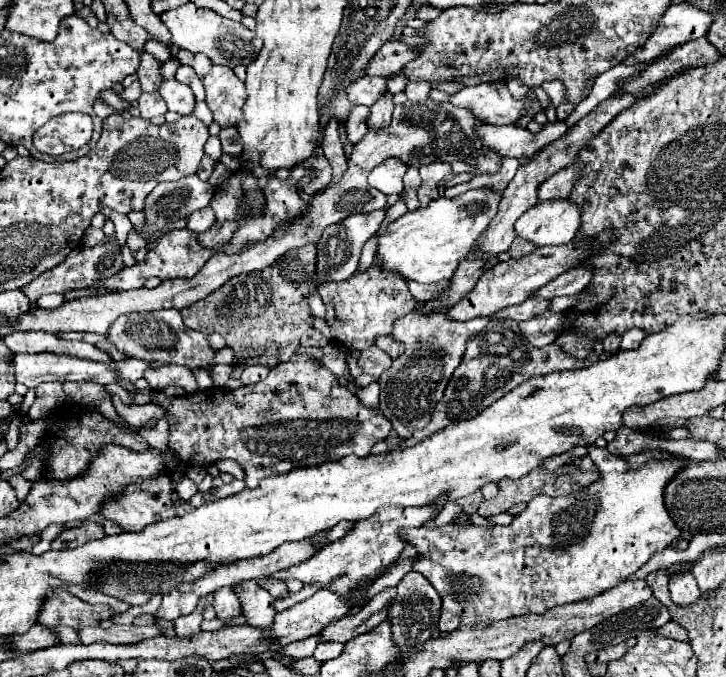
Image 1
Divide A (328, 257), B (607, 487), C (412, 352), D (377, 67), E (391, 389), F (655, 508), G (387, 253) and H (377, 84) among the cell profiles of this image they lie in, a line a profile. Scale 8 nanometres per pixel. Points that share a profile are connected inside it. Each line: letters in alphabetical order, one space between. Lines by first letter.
A
B F
C E
D
G
H

